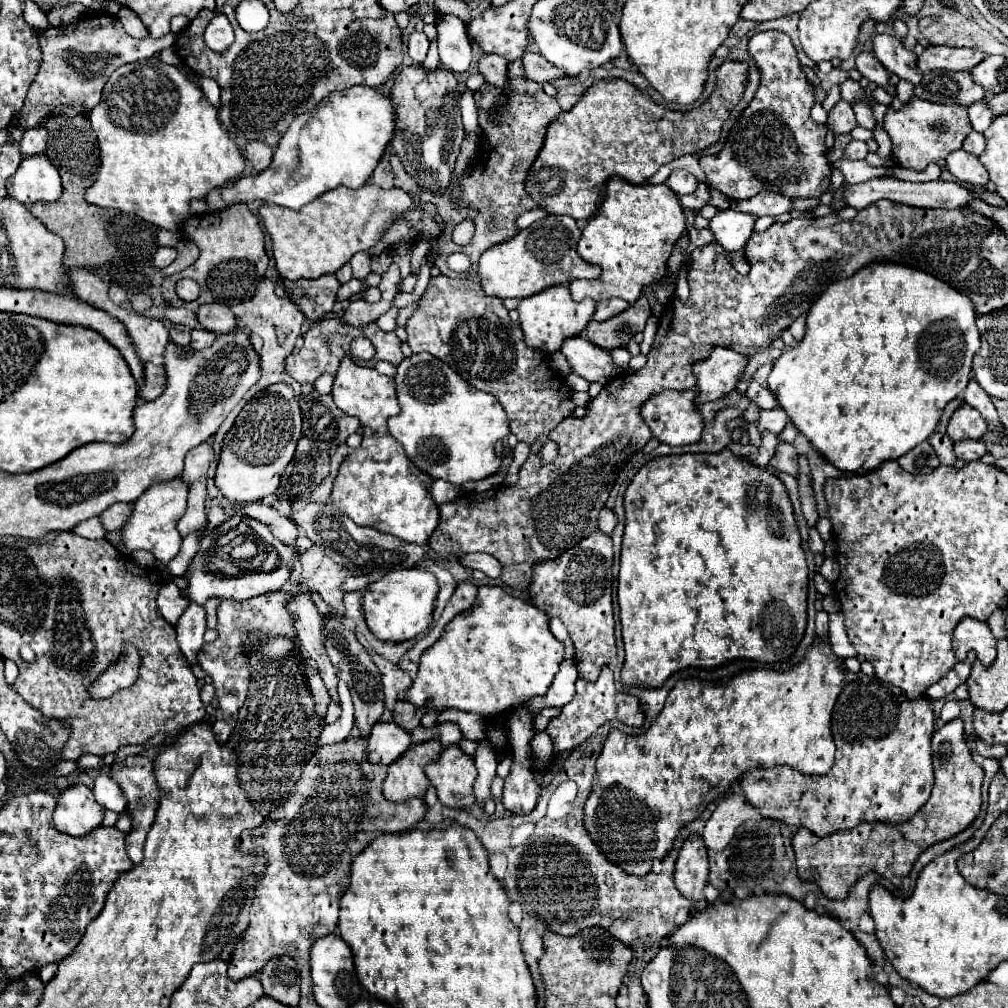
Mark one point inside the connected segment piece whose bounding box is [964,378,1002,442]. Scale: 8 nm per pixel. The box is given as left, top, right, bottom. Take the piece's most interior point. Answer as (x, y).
(975, 396)

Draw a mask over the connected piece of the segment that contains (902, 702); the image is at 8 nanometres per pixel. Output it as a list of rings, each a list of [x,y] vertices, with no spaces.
[[[860,674],[854,682],[848,682],[838,700],[836,700],[836,706],[834,706],[834,712],[832,712],[832,736],[834,736],[834,742],[836,742],[836,762],[832,766],[832,770],[824,776],[804,776],[788,766],[774,766],[774,768],[752,768],[748,770],[742,778],[740,778],[740,788],[742,788],[742,782],[744,782],[744,796],[746,800],[758,808],[762,812],[764,818],[772,818],[772,820],[778,820],[778,822],[784,822],[784,824],[790,824],[790,826],[796,826],[796,828],[808,828],[812,834],[824,838],[824,836],[830,836],[834,832],[840,832],[840,830],[850,830],[850,828],[856,828],[858,824],[862,822],[884,822],[884,824],[902,824],[902,822],[908,822],[924,804],[926,800],[930,798],[930,790],[932,790],[932,760],[930,760],[930,740],[932,740],[932,732],[934,732],[934,712],[932,712],[932,702],[928,698],[920,698],[920,700],[908,700],[904,696],[904,692],[892,684],[886,684],[886,682],[880,682],[876,676],[866,676],[866,674]]]

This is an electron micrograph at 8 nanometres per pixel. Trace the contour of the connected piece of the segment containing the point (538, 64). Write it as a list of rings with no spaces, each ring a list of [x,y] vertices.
[[[526,52],[522,56],[524,60],[524,70],[526,70],[526,76],[534,82],[554,82],[554,80],[560,80],[560,78],[566,78],[564,72],[560,68],[556,68],[554,64],[550,64],[544,56],[540,54],[532,54],[532,52]]]

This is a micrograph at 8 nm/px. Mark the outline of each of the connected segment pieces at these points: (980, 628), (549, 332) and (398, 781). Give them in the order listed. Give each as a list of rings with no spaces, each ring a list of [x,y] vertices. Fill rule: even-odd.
[[[964,618],[954,630],[954,654],[958,661],[963,661],[970,650],[976,652],[978,660],[984,666],[990,666],[996,660],[996,640],[986,622],[974,618]]]
[[[566,286],[546,288],[544,292],[540,292],[536,296],[528,296],[524,300],[520,300],[520,306],[518,306],[520,328],[524,332],[524,340],[530,348],[554,354],[562,348],[562,342],[566,338],[578,336],[586,328],[586,324],[592,320],[594,310],[596,310],[594,300],[574,302],[570,296],[570,290]]]
[[[438,740],[426,744],[414,744],[396,764],[388,766],[384,780],[384,796],[390,802],[404,802],[408,798],[424,798],[428,790],[428,778],[424,766],[434,762],[442,752]]]

